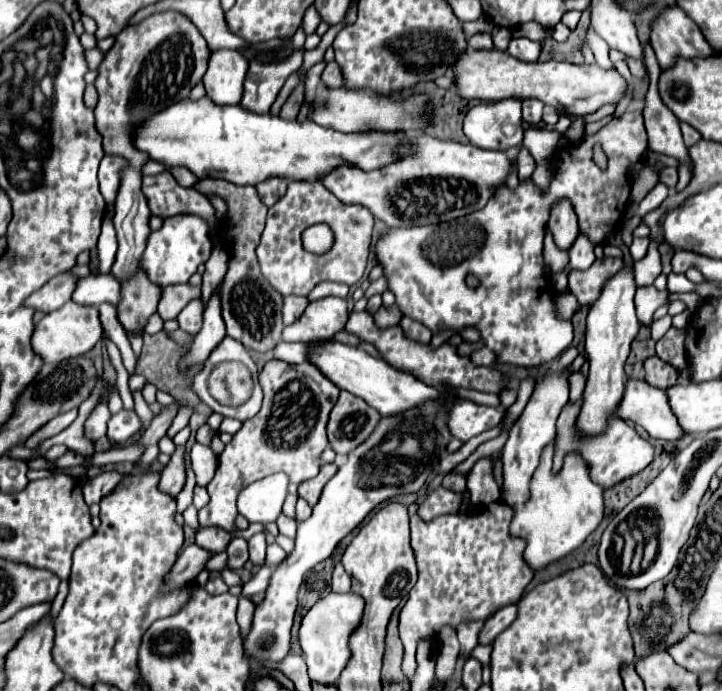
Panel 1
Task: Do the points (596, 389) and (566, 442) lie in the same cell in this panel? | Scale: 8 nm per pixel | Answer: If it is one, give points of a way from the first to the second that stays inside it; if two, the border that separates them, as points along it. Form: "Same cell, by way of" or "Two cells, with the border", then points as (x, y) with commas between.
Two cells, with the border (582, 396), (584, 397), (584, 403), (580, 415), (577, 417), (576, 428), (586, 436), (593, 435)

